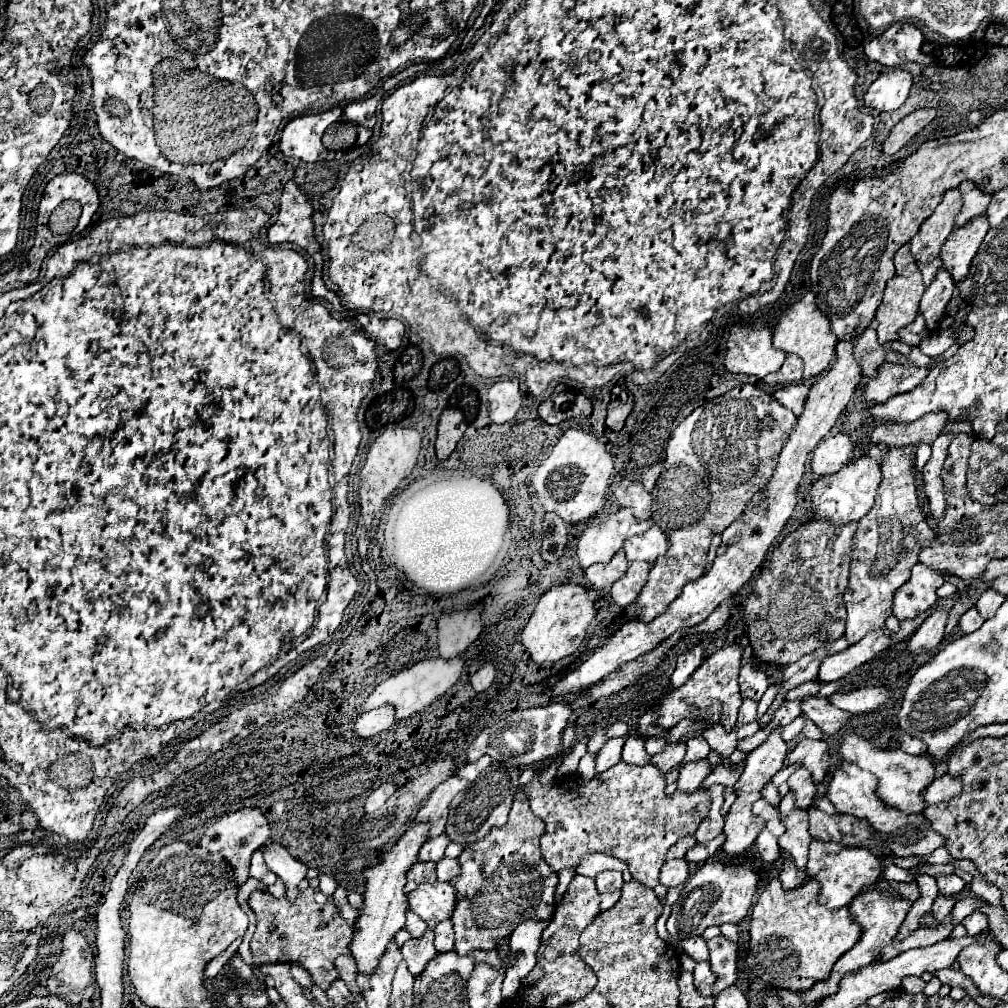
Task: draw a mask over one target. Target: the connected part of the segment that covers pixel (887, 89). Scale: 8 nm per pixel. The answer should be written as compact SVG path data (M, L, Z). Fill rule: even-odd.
M891 70L887 74L881 74L869 86L865 94L865 106L881 112L893 112L907 100L911 84L913 76L905 70Z

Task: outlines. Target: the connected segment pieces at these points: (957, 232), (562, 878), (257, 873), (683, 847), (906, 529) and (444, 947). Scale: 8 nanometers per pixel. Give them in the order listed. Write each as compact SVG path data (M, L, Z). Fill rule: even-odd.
M977 216L969 220L965 226L955 228L947 236L945 244L941 246L939 258L943 262L943 268L949 270L949 274L953 276L953 282L961 282L967 276L971 260L987 232L989 232L987 218Z
M567 868L559 872L559 884L557 884L557 900L555 900L555 906L557 906L557 904L559 904L559 900L563 898L563 894L565 894L565 890L567 890L567 886L569 886L569 882L573 880L573 876L575 876L575 874L569 874L569 870L567 870Z
M257 850L257 852L253 854L249 874L251 874L253 878L257 878L259 882L267 884L267 886L269 886L269 884L275 884L275 880L277 880L277 874L275 874L275 872L271 872L271 870L267 868L267 864L265 864L265 860L263 860L263 852L261 852L261 850Z
M691 834L691 836L685 836L685 838L681 838L681 840L677 840L677 842L673 844L673 848L669 848L667 860L671 860L671 858L685 858L687 850L689 850L691 846L695 846L695 844L697 844L697 840L695 840L693 834Z
M891 448L883 454L883 480L877 490L875 506L859 520L857 532L853 536L849 586L843 594L847 608L845 638L849 644L859 642L867 632L885 626L885 620L891 614L895 590L909 580L911 568L919 562L921 546L929 546L935 538L933 528L927 524L925 514L919 508L913 464L915 454L911 448Z
M443 920L435 926L435 950L437 952L451 952L453 950L453 924L451 920Z

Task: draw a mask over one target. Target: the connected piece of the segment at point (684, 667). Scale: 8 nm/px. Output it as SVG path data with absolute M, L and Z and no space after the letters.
M695 646L695 648L683 652L679 656L679 660L677 660L677 668L675 668L673 676L671 676L671 684L675 688L683 686L687 682L687 678L701 666L701 662L703 662L703 650L701 650L701 646Z

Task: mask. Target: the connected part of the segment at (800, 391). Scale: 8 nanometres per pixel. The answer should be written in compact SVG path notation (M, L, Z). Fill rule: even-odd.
M789 384L785 388L779 388L773 396L777 402L781 402L785 408L789 408L793 414L801 416L805 400L807 400L809 386L807 384Z

